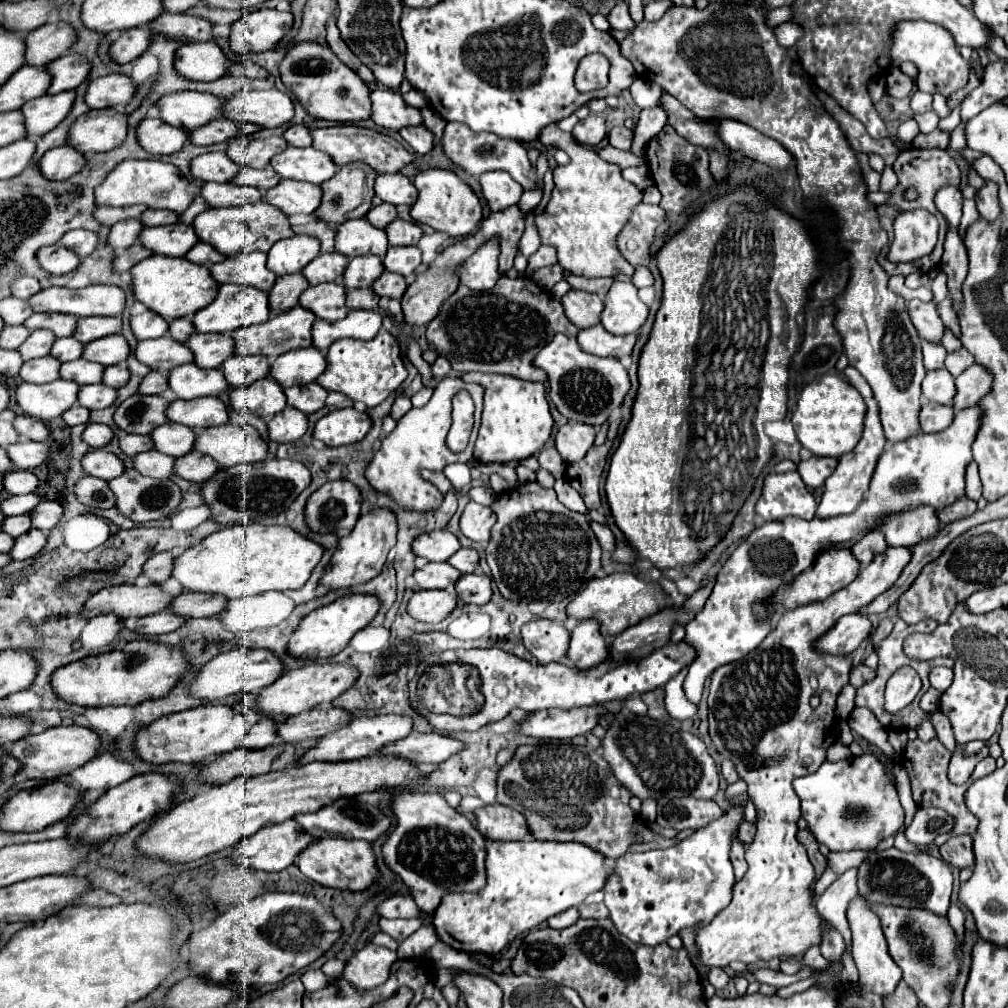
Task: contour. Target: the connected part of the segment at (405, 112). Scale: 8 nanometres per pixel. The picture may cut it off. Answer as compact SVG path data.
M372 90L372 120L390 130L402 130L406 126L420 126L422 114L416 108L410 108L400 94L394 94L390 90Z

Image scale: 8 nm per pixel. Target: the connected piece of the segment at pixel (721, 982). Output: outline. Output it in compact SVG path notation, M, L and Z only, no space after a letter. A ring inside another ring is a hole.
M712 968L710 976L708 976L708 982L716 988L716 990L722 990L726 988L726 984L732 980L732 976L728 976L722 968Z

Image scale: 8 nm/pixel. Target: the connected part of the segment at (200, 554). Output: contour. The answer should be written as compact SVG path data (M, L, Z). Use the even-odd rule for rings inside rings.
M256 522L238 524L238 526L218 530L210 536L206 536L200 544L188 548L182 556L176 558L172 576L186 590L222 594L228 600L236 600L236 598L244 598L244 596L258 596L258 594L268 592L268 590L286 592L286 590L302 588L306 584L306 580L310 578L312 570L318 566L322 554L324 554L324 548L318 542L302 536L300 532L296 532L290 526L262 526Z

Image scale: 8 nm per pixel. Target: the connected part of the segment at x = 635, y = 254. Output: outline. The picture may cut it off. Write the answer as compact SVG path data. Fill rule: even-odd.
M638 204L634 208L630 222L618 236L618 246L632 266L648 264L648 248L654 242L656 224L664 220L666 220L666 212L660 206ZM632 242L634 242L634 250L632 250Z

